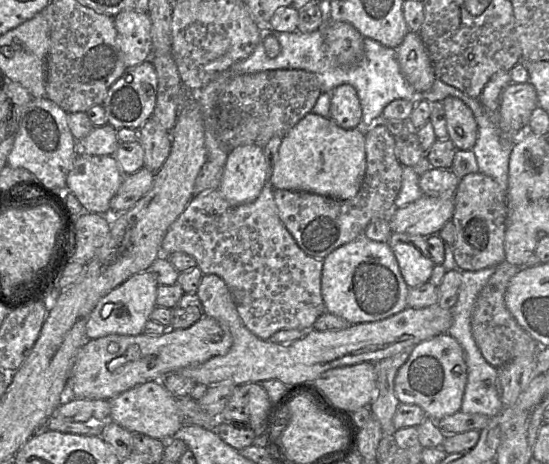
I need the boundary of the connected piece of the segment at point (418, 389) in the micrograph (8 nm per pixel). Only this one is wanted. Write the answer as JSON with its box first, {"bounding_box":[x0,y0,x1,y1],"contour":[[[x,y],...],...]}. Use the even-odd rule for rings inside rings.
{"bounding_box":[394,333,467,421],"contour":[[[444,333],[413,347],[407,361],[398,369],[394,391],[400,403],[416,404],[434,421],[461,410],[467,383],[464,350],[450,334]]]}

